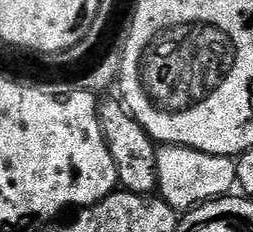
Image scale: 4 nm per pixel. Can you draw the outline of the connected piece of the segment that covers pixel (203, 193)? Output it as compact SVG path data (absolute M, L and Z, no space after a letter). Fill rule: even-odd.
M167 144L157 149L157 187L160 199L174 210L188 210L198 204L220 200L237 188L237 162L232 156L216 156L194 148Z

